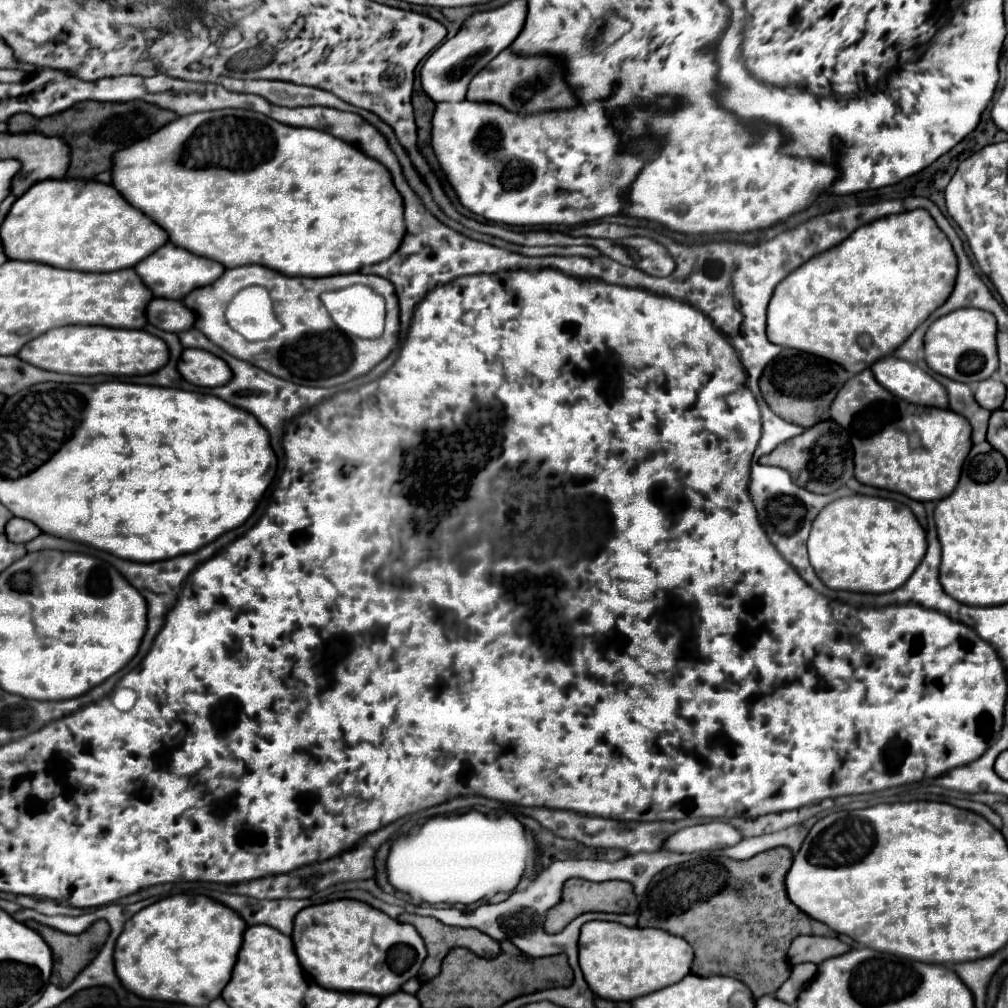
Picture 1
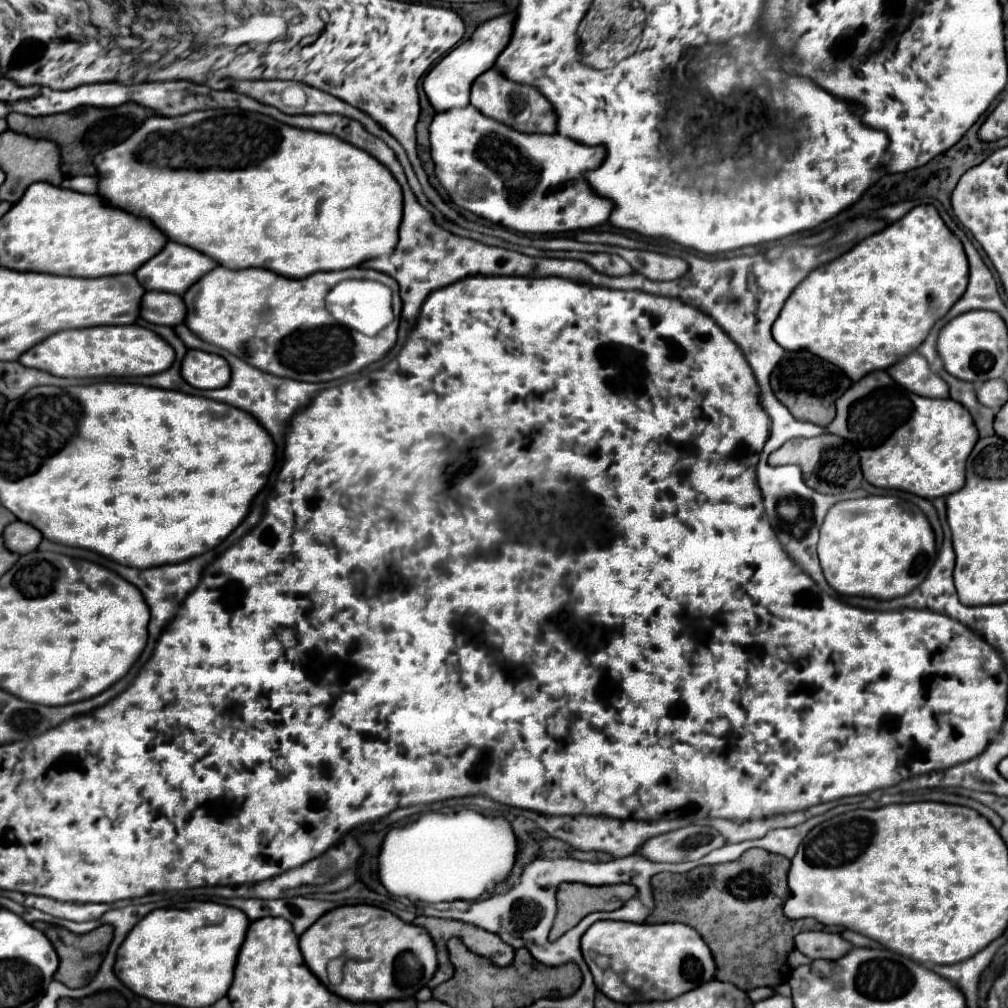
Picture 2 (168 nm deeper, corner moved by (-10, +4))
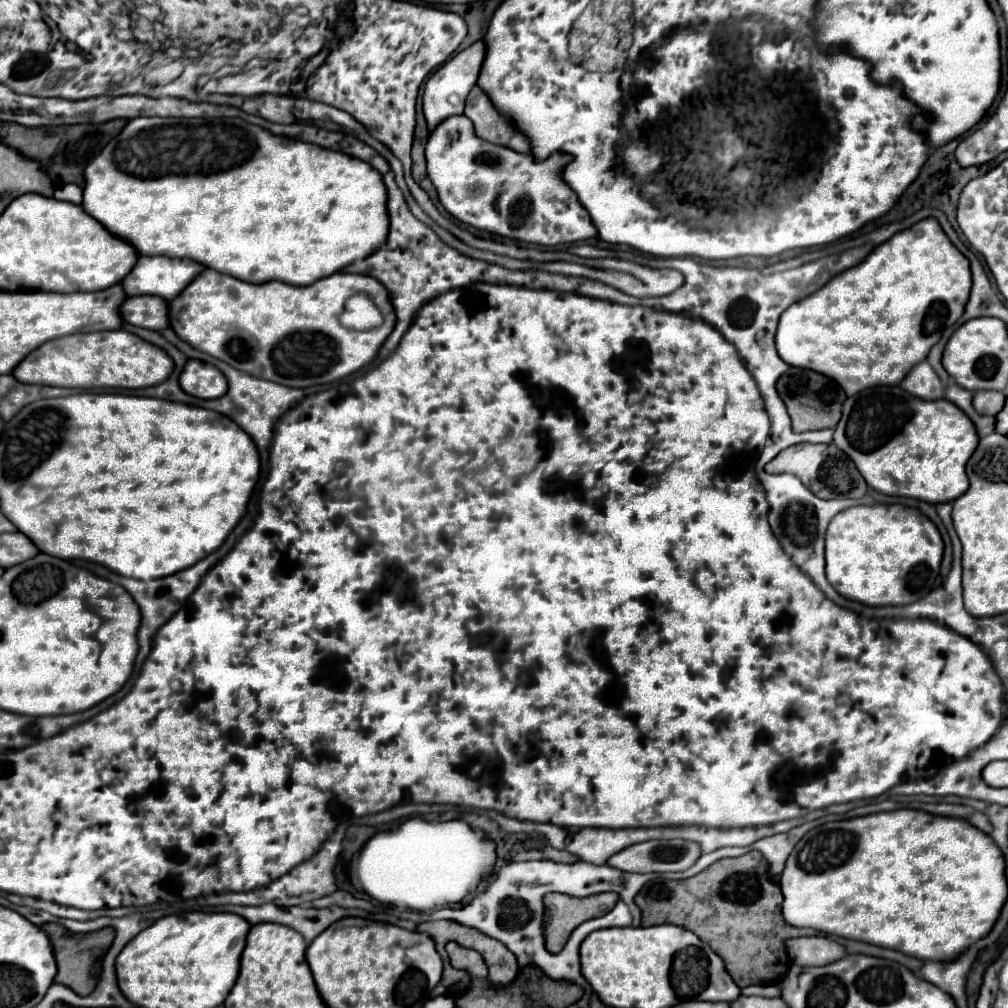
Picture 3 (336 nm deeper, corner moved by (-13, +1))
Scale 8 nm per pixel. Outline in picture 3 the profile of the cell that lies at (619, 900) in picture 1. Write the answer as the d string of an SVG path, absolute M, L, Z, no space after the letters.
M548 893L544 895L544 943L550 953L558 953L570 933L584 921L606 915L618 901L616 893L598 893L584 899Z

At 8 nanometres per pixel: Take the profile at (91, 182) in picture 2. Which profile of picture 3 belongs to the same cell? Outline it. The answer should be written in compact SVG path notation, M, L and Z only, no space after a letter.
M62 185L54 191L54 199L58 201L70 201L80 205L82 203L82 189L78 189L76 185Z

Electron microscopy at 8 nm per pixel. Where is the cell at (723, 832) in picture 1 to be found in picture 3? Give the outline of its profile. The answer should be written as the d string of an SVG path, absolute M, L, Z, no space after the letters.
M684 839L644 841L614 853L606 865L624 873L684 871L700 857L698 845Z

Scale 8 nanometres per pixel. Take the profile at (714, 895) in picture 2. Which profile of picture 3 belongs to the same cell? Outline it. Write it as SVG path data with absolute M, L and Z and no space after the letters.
M750 851L754 859L720 859L714 863L714 871L704 869L702 873L684 881L654 881L648 883L642 893L638 893L638 907L642 909L642 925L674 923L696 933L704 943L708 943L724 961L726 971L730 971L738 987L766 985L784 975L790 967L788 955L784 951L786 937L800 937L806 929L788 927L782 917L782 893L776 883L768 877L768 863L758 851Z

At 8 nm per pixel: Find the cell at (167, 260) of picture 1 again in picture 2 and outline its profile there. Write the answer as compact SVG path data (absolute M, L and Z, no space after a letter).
M167 242L165 248L153 256L151 260L147 260L137 272L137 280L139 284L143 284L145 290L166 291L178 295L183 295L191 284L195 284L199 278L203 278L207 272L211 272L217 266L215 260L207 258L205 254L197 252L195 248L187 248L185 244L177 244L177 242Z

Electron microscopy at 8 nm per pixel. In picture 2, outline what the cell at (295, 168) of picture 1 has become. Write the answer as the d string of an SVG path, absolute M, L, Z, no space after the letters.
M199 110L177 118L149 118L143 122L139 130L133 132L125 142L101 152L95 156L95 166L99 172L99 194L107 198L113 206L129 210L133 214L151 218L151 222L165 232L169 240L183 242L207 256L211 256L217 264L225 268L267 268L271 272L301 278L313 272L327 272L327 270L345 270L359 266L365 260L387 256L395 250L399 240L399 226L403 216L403 192L397 180L375 160L371 154L355 148L353 144L337 138L335 134L323 134L315 130L303 130L289 124L283 124L271 116L263 116L259 112L249 110Z

